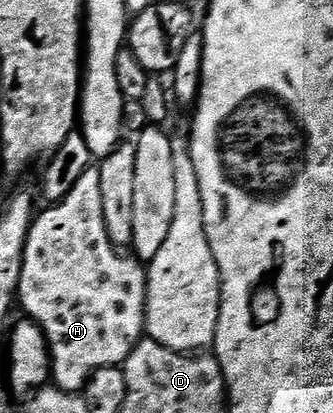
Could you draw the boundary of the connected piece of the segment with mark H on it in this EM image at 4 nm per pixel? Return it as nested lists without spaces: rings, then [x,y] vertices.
[[[98,168],[87,169],[85,175],[81,175],[81,179],[77,179],[77,183],[73,183],[73,191],[69,191],[69,195],[65,195],[65,199],[48,204],[46,208],[44,213],[42,210],[36,216],[29,231],[29,239],[25,243],[17,301],[20,306],[23,304],[23,309],[27,312],[24,314],[39,326],[43,338],[47,341],[47,352],[51,355],[50,376],[53,378],[54,387],[67,393],[82,394],[83,388],[87,386],[87,381],[97,370],[114,365],[122,366],[123,362],[129,359],[133,347],[137,347],[137,343],[144,340],[147,324],[147,270],[144,262],[130,252],[114,245],[106,233],[104,212],[101,207],[101,175]]]

